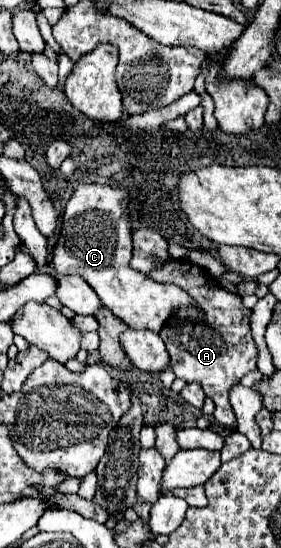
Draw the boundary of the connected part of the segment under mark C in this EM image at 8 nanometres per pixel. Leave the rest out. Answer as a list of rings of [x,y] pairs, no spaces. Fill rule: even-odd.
[[[80,184],[64,210],[64,224],[54,246],[54,268],[60,274],[82,276],[98,294],[102,304],[134,330],[160,332],[178,306],[192,306],[194,300],[174,284],[162,284],[130,268],[132,220],[128,210],[130,190],[124,186]]]

